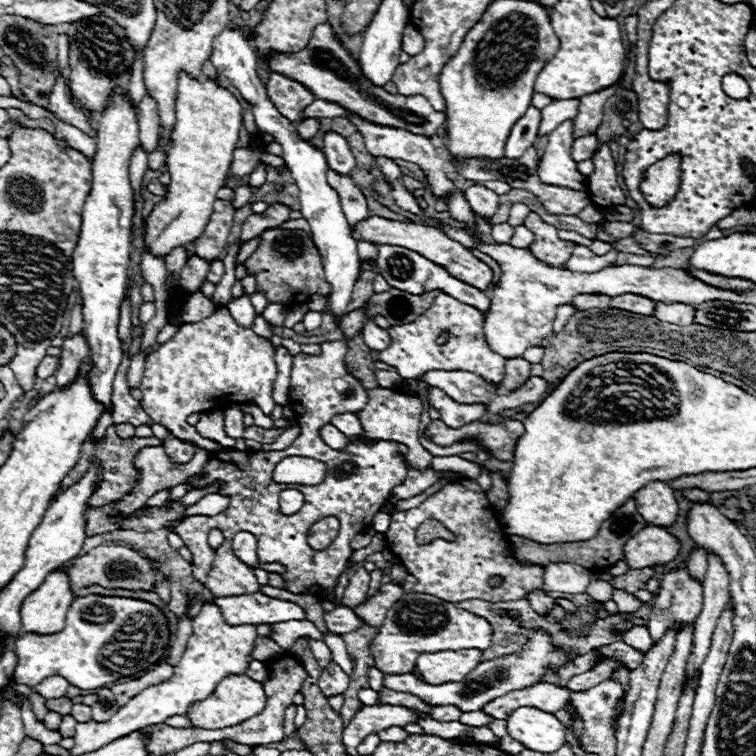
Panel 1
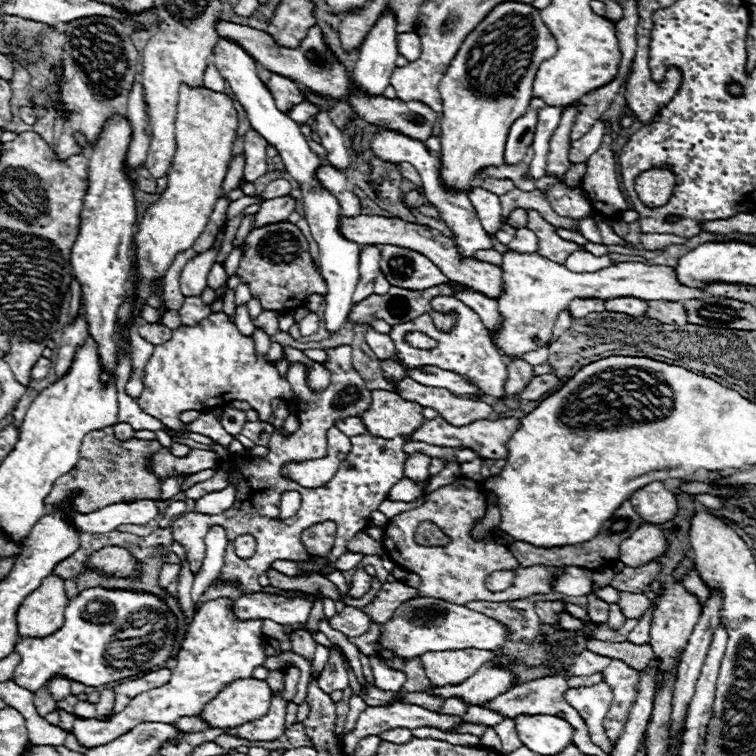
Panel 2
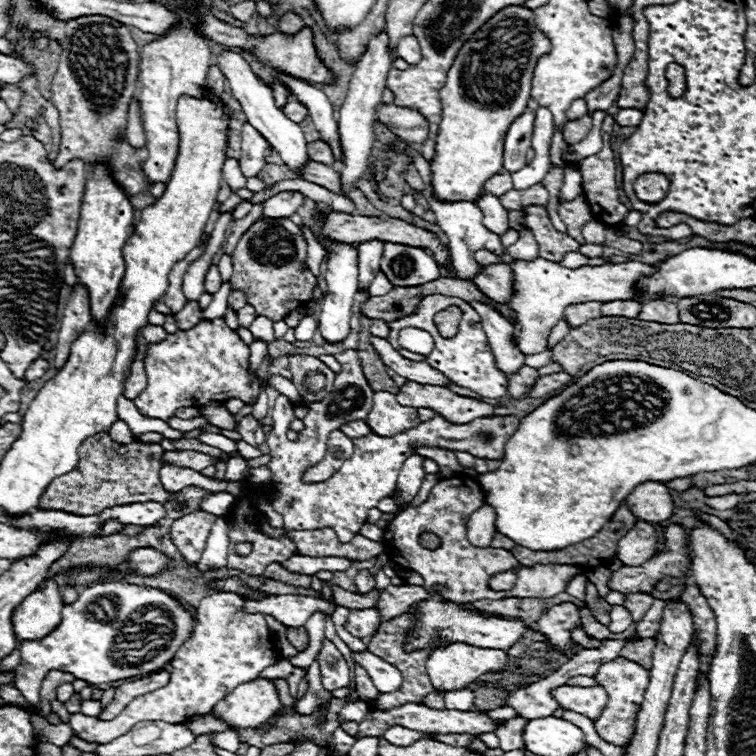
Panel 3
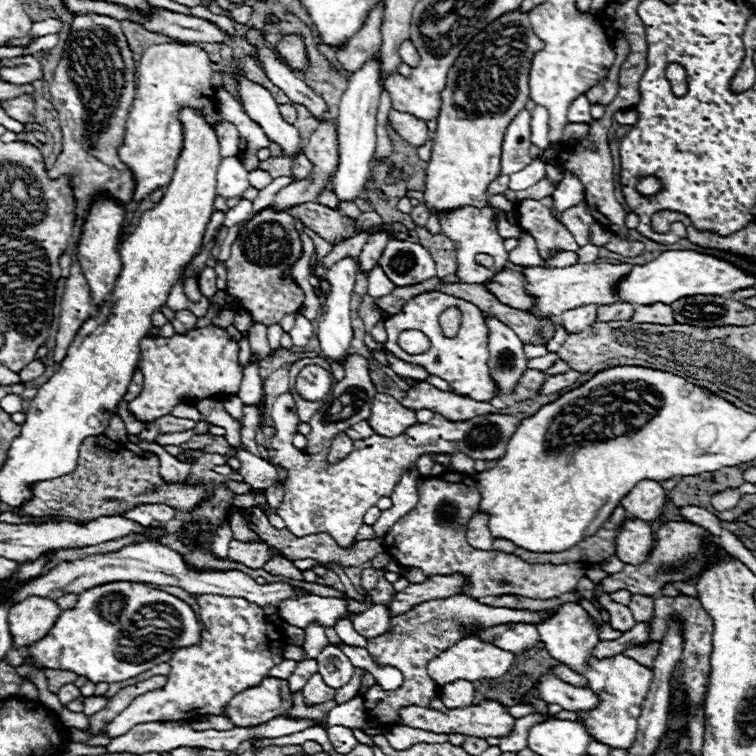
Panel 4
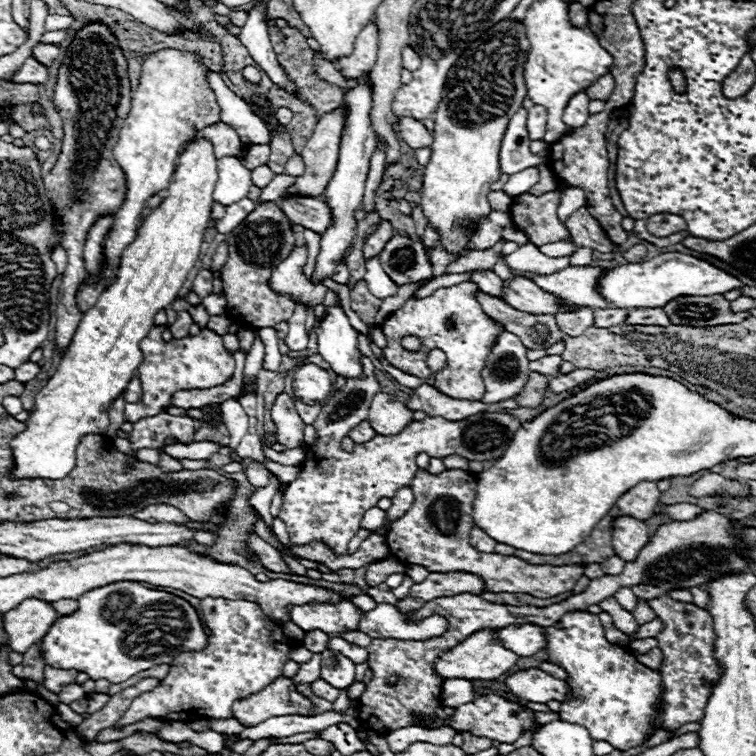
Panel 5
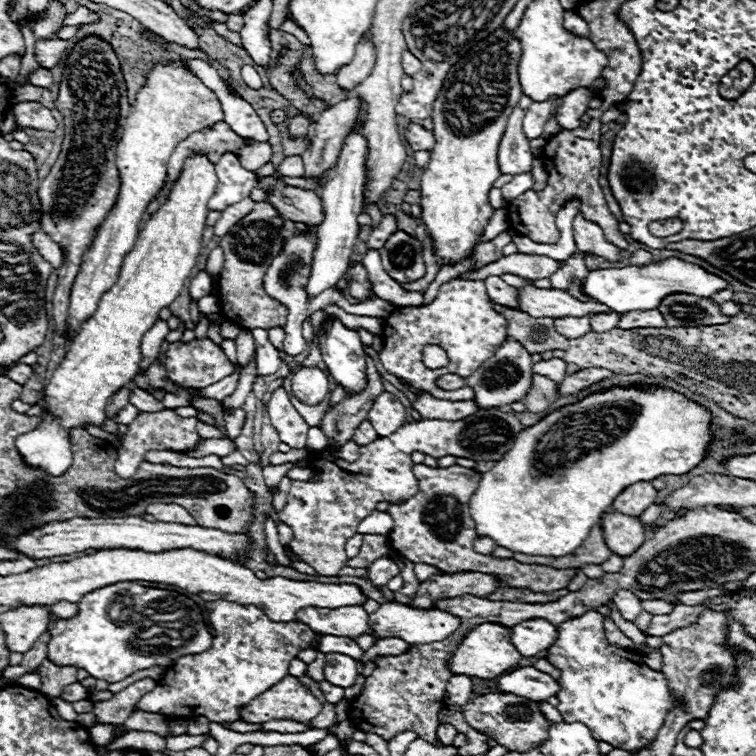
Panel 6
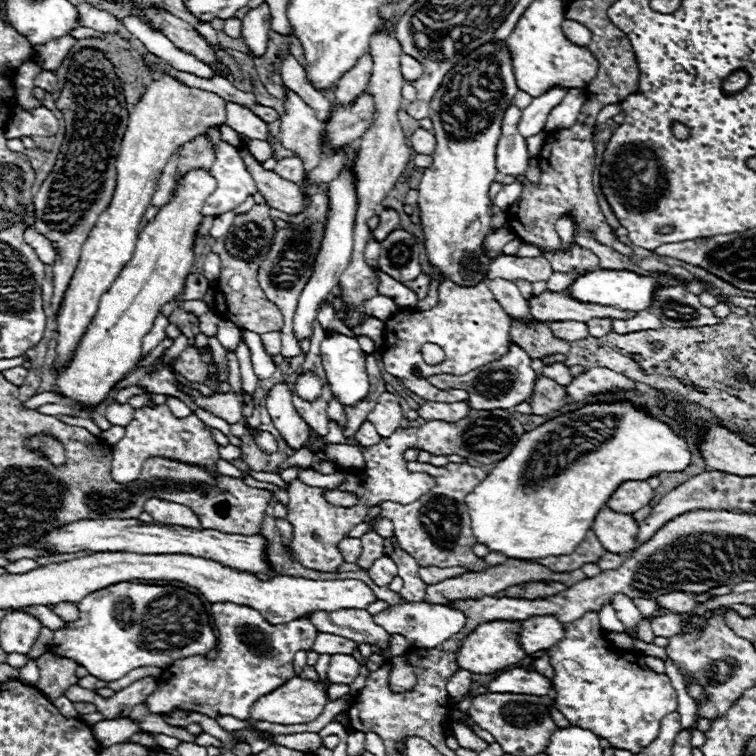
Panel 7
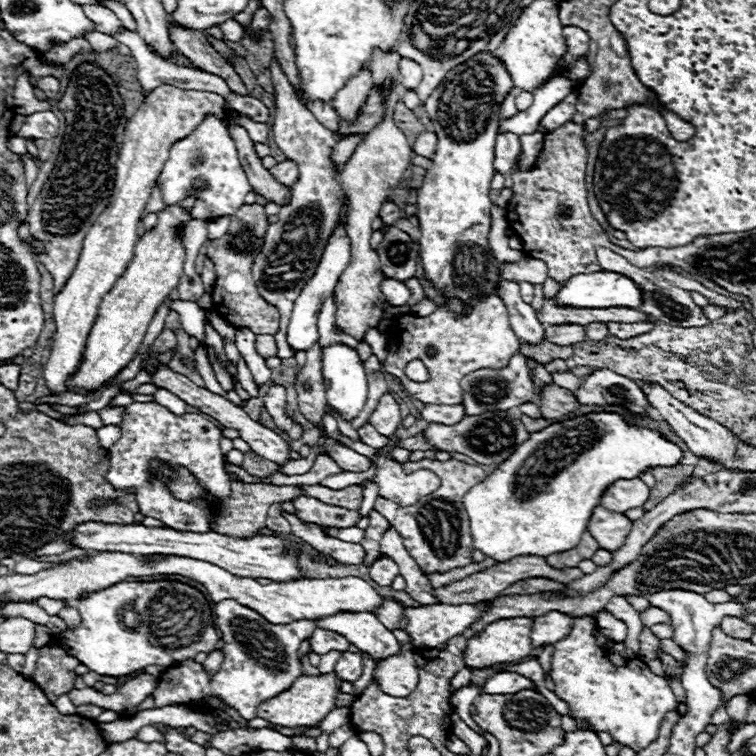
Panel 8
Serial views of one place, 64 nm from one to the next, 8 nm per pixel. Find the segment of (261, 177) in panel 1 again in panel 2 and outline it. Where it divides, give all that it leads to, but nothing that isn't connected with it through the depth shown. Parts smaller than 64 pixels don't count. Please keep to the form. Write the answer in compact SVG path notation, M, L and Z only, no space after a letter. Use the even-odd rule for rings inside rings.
M250 130L244 136L244 154L246 154L244 180L256 182L260 176L266 174L266 160L268 160L266 146L268 142L256 130Z

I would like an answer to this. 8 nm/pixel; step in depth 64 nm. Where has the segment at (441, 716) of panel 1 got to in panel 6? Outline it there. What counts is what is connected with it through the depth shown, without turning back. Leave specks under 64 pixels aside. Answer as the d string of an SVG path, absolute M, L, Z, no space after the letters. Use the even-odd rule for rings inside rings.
M450 676L446 684L444 702L448 706L464 706L470 702L472 694L472 680L468 676Z

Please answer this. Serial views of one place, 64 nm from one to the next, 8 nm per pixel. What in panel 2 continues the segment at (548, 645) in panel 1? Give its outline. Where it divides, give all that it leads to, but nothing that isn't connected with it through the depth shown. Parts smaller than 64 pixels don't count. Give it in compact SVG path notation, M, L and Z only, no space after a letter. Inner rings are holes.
M372 656L370 664L372 664L372 670L374 670L374 678L376 678L376 686L378 688L398 692L404 686L404 682L406 682L406 674L404 672L386 668L384 662L378 656ZM482 666L474 676L458 686L432 686L426 690L430 696L448 698L462 698L468 706L480 706L490 702L492 698L508 692L516 684L516 674L508 666Z

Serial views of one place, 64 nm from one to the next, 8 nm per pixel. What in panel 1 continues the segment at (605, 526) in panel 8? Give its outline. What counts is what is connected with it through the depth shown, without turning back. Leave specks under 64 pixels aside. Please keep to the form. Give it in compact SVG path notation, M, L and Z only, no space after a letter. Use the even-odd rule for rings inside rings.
M646 526L626 544L626 564L630 568L656 568L678 556L680 542L662 526Z

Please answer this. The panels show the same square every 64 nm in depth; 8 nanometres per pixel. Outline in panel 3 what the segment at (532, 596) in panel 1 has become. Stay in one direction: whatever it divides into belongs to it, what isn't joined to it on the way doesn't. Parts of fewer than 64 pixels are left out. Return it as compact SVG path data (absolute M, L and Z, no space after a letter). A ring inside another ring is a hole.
M564 602L564 604L558 604L558 606L546 608L536 626L562 652L562 650L566 650L566 646L570 642L570 630L572 630L574 624L580 624L578 606Z

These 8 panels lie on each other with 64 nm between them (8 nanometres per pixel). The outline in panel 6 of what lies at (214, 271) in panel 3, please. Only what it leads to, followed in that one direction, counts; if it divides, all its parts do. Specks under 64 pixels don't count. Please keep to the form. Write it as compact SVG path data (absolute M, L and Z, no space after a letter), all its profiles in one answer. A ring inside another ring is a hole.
M198 272L198 274L190 280L190 298L200 300L202 296L212 294L212 286L214 286L214 280L212 280L206 272Z

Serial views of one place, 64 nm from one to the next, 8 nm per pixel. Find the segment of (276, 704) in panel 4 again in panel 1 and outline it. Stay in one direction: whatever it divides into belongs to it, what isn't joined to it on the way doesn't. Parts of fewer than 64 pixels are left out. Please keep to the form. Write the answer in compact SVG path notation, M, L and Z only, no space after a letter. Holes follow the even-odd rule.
M230 674L226 676L214 690L212 696L208 696L206 700L194 702L186 716L192 722L192 726L200 726L200 728L226 728L226 726L234 726L240 724L242 720L248 720L250 716L256 716L258 712L262 712L266 706L266 694L260 682L244 676L244 674Z

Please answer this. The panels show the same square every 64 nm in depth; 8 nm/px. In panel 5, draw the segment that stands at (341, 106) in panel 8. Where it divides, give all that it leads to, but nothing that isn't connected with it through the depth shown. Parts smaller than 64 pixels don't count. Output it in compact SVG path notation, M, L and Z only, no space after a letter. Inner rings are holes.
M374 22L366 24L366 28L356 36L354 50L350 56L340 58L340 72L344 78L358 78L368 72L376 62L378 52L378 28Z

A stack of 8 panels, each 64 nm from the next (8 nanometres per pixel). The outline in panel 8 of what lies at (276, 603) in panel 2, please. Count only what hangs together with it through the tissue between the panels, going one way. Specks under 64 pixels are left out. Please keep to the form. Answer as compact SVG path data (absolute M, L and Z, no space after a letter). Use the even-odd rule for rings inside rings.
M338 612L334 616L316 620L316 626L346 636L350 644L366 650L376 660L384 660L400 652L400 644L396 642L392 630L388 630L370 612Z

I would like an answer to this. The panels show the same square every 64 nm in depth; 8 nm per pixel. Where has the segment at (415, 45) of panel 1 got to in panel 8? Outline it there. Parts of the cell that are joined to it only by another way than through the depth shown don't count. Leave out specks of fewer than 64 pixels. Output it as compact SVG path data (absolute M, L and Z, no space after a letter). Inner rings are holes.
M402 58L398 62L398 68L400 68L400 82L402 82L402 86L410 88L410 90L416 90L416 86L422 80L422 68L420 68L420 64L414 62L414 60Z

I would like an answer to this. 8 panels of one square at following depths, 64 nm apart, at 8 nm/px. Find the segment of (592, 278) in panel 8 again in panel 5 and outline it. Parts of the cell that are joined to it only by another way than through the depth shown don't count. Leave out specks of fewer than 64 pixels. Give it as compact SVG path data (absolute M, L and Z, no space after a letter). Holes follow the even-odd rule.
M664 252L648 262L618 266L600 280L602 296L606 296L608 304L616 308L656 308L666 306L670 300L678 296L694 296L694 292L698 292L698 296L724 294L742 286L744 284L736 276L720 270L712 262L680 252Z

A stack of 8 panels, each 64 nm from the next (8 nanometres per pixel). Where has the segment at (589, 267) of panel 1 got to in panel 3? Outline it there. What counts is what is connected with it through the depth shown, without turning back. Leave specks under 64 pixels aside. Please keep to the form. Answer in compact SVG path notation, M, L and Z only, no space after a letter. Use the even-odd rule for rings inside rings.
M568 252L560 264L576 270L576 268L582 268L582 266L602 266L602 264L608 264L608 262L604 258L588 258L580 252Z

